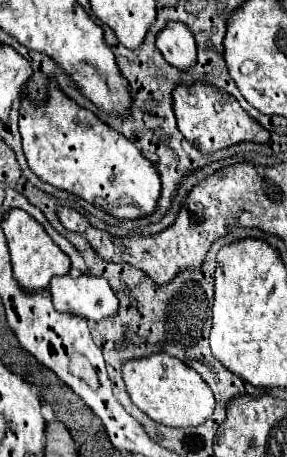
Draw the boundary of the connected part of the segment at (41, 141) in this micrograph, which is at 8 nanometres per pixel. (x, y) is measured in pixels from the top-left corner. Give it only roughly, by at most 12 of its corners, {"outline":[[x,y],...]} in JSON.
{"outline":[[54,84],[22,98],[28,166],[120,220],[162,182],[130,140]]}

